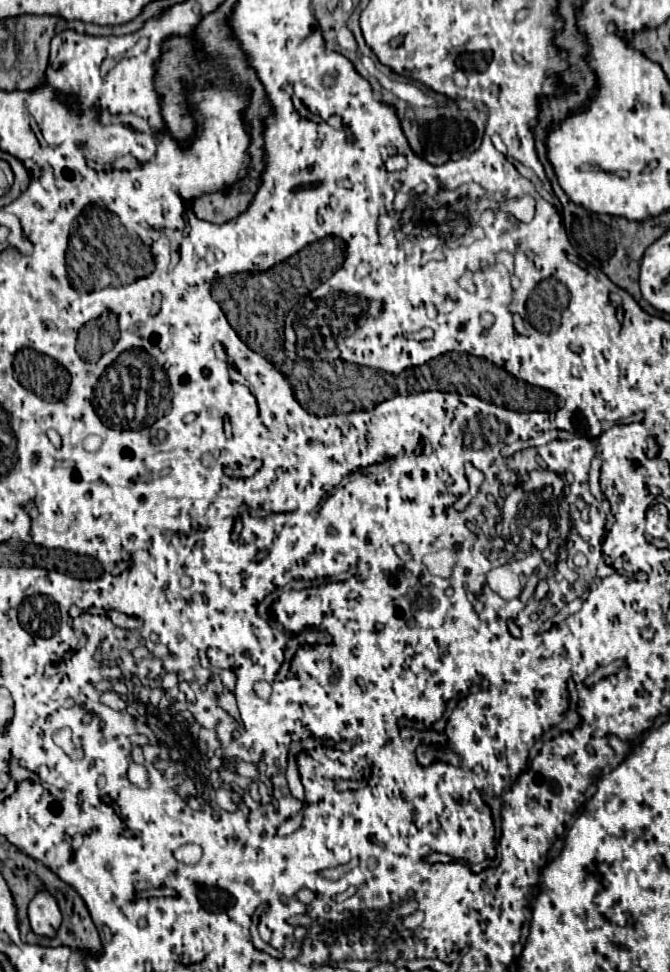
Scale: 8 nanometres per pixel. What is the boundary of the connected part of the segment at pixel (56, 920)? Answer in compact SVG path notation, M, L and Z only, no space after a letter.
M37 894L29 902L27 914L29 914L31 930L37 936L55 938L55 934L61 926L61 912L59 912L59 906L57 906L55 898L51 898L51 894Z

